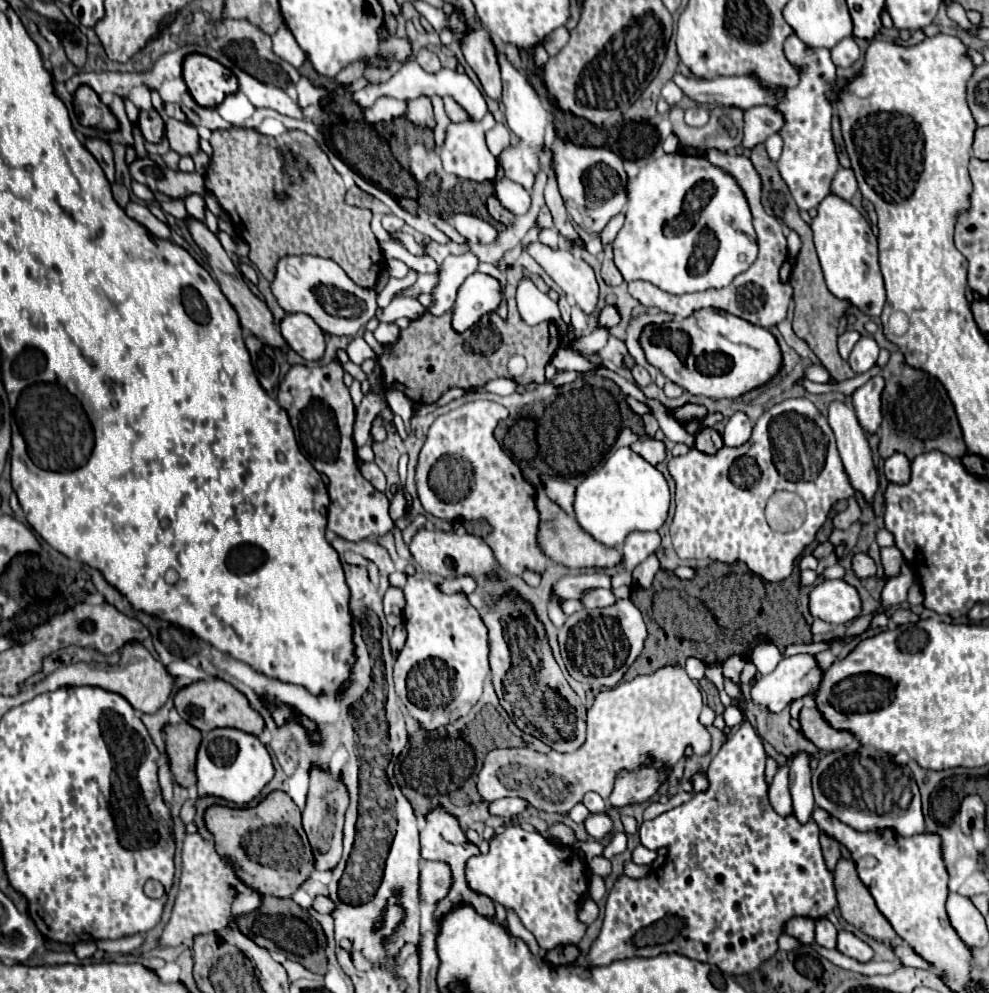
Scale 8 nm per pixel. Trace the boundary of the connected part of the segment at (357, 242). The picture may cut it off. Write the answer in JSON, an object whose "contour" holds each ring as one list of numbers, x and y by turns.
{"contour":[[229,128,215,130,209,142,213,146,213,158,205,172,205,186,217,196,221,208,231,218,235,232,249,244,249,260,269,282,275,278,277,262,281,258,311,254,337,262,361,288,375,286,385,266,385,258,375,234,369,228,371,210,357,208,345,202,347,188,343,184,343,178,333,168,315,138,311,138,303,130,287,130,279,138,269,138,255,130]]}

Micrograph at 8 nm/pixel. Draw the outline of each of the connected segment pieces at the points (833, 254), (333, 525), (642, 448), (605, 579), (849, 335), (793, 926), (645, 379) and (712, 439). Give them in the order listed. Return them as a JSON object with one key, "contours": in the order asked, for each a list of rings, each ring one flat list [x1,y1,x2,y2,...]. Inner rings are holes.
{"contours":[[[829,192,817,206,817,216,811,220,813,242,821,260,827,288,837,296,849,300,867,316,879,316,885,306,885,286,879,268,877,236,867,218,847,200]],[[335,362,327,366,291,366,277,392,279,406,289,414,297,442,305,458,317,472,329,476,329,530,343,540,361,542,385,536,395,524,389,518,389,500,363,478,353,444,355,410,349,390,343,384,343,368]],[[639,438,635,444,631,444,631,450,635,450,637,454,641,454,647,462,651,462,653,466,657,466,659,462,665,460,665,444,655,440,655,438]],[[601,572,593,574,579,574,579,576,565,576,561,578,553,588,553,598,557,600,569,600,569,598,583,598,585,592,595,588,611,588,609,576]],[[847,330,847,332,843,332,841,336,839,336,839,354,847,360,849,358,849,354,851,354,851,350,853,350,853,346,855,346,855,342,861,338,861,334,859,332,855,332,855,330]],[[793,918,787,922,785,932,795,936,803,944,815,942,815,920,813,918]],[[635,364,633,368,631,368,631,374,633,374,633,380,635,380,635,384,637,386,649,386,653,380,651,380,651,376,649,376,649,372,643,368,643,366,639,366,639,364]],[[707,428,707,430,703,430,703,432,697,434,695,448,699,452,703,452,703,454,717,454,717,450,723,448,723,438,721,438,721,434,717,430]]]}

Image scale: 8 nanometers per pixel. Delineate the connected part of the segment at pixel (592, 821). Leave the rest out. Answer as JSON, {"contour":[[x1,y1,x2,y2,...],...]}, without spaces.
{"contour":[[597,812,597,814,589,814,585,820,585,830,587,834,591,834,597,840,603,840,607,834,613,832,613,820,607,812]]}

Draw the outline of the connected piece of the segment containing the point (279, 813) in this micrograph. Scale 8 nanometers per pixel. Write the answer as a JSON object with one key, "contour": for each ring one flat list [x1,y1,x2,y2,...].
{"contour":[[271,792,261,804,255,808,231,810,227,806,211,806,205,812,207,828,213,832,217,852,223,858,229,858,233,866,237,866,237,876,247,884,259,890,263,896,277,896,277,898,291,898,297,888,311,876,315,868,315,856,307,834,301,824,301,810,299,806,285,794,285,792]]}

